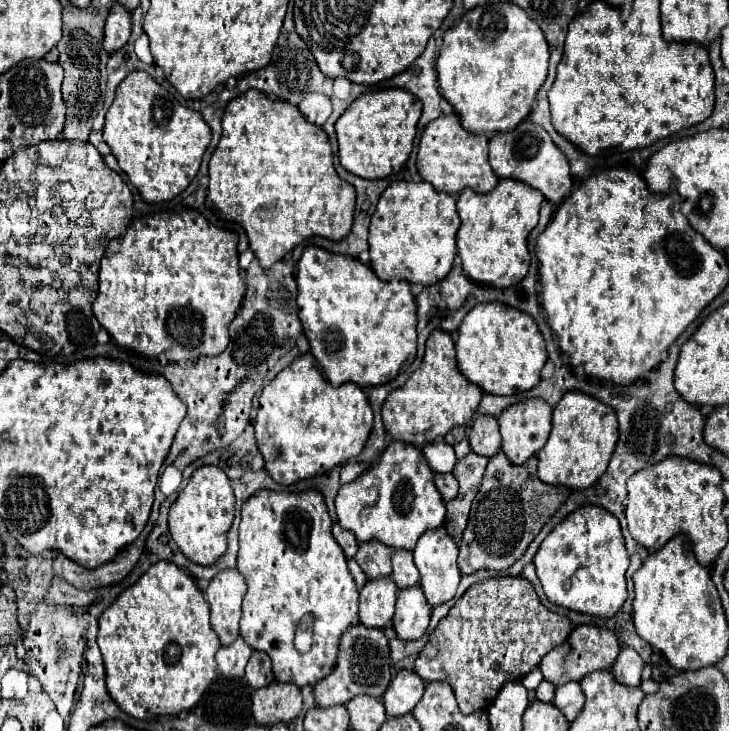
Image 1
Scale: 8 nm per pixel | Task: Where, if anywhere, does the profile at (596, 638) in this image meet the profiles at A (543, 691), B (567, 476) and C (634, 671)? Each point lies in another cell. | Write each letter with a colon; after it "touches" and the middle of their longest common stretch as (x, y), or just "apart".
A: touches (550, 681)
B: apart
C: touches (615, 658)

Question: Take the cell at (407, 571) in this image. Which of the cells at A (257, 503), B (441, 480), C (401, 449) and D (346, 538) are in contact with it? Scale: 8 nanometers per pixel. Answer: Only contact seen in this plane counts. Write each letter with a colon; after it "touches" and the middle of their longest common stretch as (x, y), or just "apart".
A: apart
B: apart
C: touches (403, 548)
D: apart

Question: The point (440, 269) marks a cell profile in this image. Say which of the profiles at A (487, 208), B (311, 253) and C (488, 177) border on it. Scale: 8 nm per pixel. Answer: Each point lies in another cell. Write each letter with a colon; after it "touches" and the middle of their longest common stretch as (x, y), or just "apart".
A: touches (460, 223)
B: touches (390, 279)
C: touches (438, 189)

